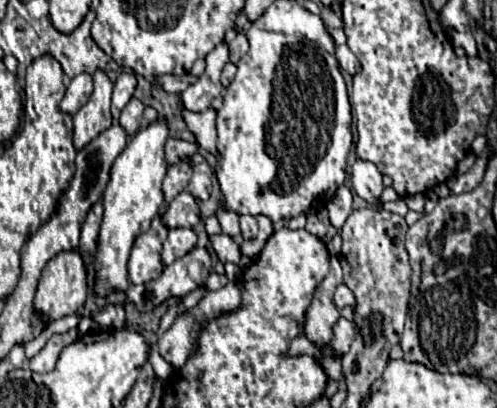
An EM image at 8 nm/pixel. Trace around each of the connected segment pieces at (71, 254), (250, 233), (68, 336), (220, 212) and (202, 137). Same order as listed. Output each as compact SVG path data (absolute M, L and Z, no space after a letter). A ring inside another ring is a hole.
M67 251L57 257L53 257L41 275L39 287L37 287L37 297L35 297L35 313L47 323L73 315L79 307L83 307L87 297L87 277L85 277L85 265L83 259L79 257L77 251Z
M241 217L241 235L245 241L257 237L257 219L255 217Z
M71 329L71 331L63 333L63 335L53 335L53 337L47 341L47 345L29 361L31 371L35 371L35 373L47 373L47 371L55 369L55 363L59 361L61 351L63 351L67 345L75 343L77 339L79 339L77 329Z
M217 209L217 219L225 235L229 235L231 239L239 235L239 215L237 213L227 213L225 209Z
M207 109L205 113L187 113L187 127L189 131L195 135L197 145L215 155L217 153L217 133L215 133L215 109Z

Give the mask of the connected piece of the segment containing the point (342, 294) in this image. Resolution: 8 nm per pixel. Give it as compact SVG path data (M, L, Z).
M339 285L337 291L335 291L335 305L341 309L341 307L345 307L345 305L353 305L353 303L355 303L353 293L351 293L345 285Z

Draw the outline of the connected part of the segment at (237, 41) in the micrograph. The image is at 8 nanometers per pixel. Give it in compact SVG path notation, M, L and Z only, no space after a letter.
M239 33L231 43L229 43L229 51L231 51L231 63L239 63L239 59L247 53L249 43L247 37L243 33Z

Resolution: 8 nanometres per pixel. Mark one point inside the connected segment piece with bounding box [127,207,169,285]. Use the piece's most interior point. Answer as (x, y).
(145, 264)

